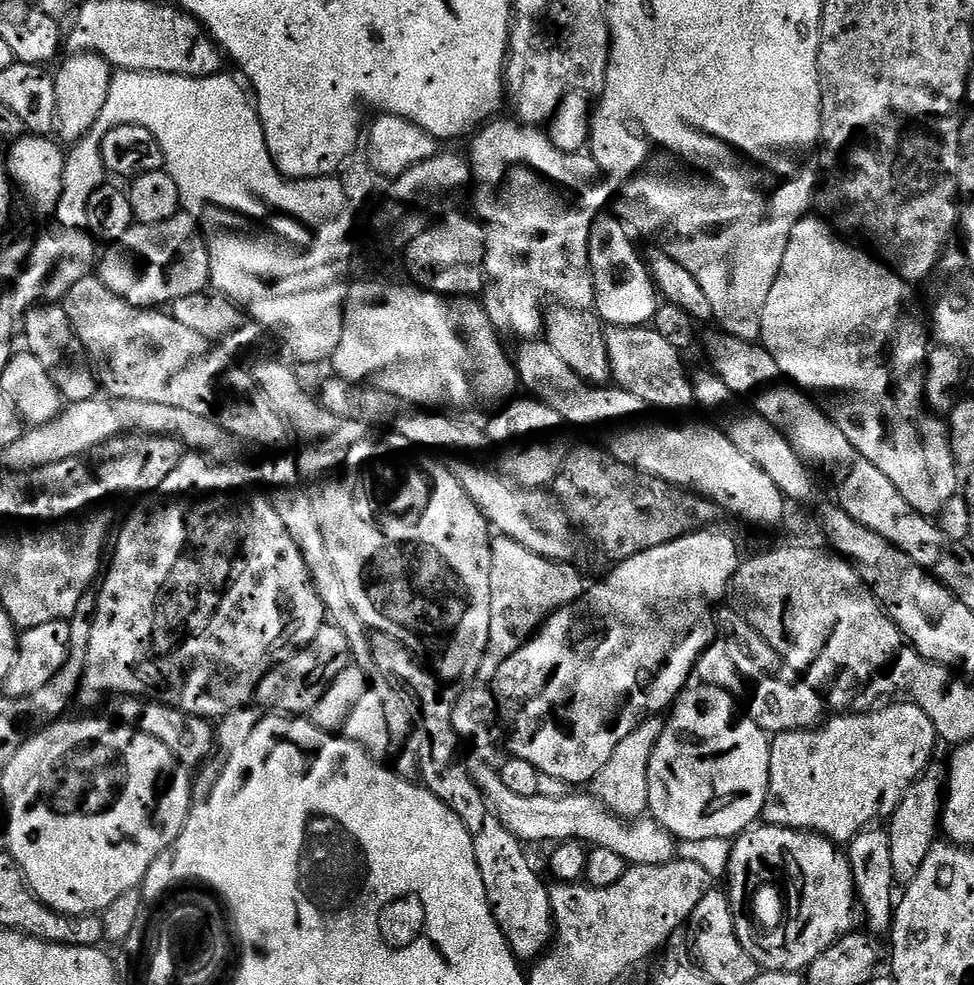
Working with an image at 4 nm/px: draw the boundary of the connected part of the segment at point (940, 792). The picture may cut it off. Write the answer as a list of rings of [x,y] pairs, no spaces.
[[[942,763],[929,764],[921,776],[916,779],[914,786],[906,790],[906,798],[894,810],[887,821],[886,831],[890,838],[890,859],[894,865],[894,878],[897,885],[906,886],[918,878],[918,870],[922,870],[922,862],[926,862],[926,854],[938,842],[942,832],[942,813],[944,797],[948,786],[948,769]]]

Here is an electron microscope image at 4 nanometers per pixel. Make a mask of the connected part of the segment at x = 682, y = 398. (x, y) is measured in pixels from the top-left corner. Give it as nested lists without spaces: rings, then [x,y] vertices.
[[[645,326],[643,328],[614,328],[607,329],[606,348],[610,350],[610,364],[612,366],[612,377],[615,383],[625,388],[630,394],[642,398],[642,402],[650,402],[653,407],[665,410],[684,410],[691,404],[695,405],[698,400],[698,392],[694,387],[694,380],[688,377],[688,368],[684,365],[685,357],[662,334],[658,334],[655,327]]]

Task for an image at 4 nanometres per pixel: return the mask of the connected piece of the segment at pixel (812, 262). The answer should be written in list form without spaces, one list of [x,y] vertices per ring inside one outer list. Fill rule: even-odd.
[[[809,214],[800,219],[798,226],[794,226],[794,230],[790,230],[790,242],[786,246],[786,254],[782,258],[780,273],[774,286],[770,286],[770,298],[766,298],[766,306],[762,306],[760,315],[762,330],[759,343],[763,344],[766,351],[772,355],[774,362],[778,362],[778,370],[782,370],[784,377],[795,384],[797,388],[809,394],[821,392],[822,395],[828,396],[828,404],[826,403],[828,415],[836,423],[838,430],[842,430],[842,434],[846,434],[846,438],[850,438],[850,442],[856,447],[858,454],[862,454],[862,458],[874,462],[874,466],[878,466],[878,470],[882,470],[882,474],[886,474],[886,478],[890,478],[890,482],[894,482],[894,486],[898,486],[902,498],[906,498],[906,502],[910,502],[910,506],[914,506],[916,512],[921,512],[923,516],[932,518],[942,510],[942,506],[946,506],[946,502],[950,502],[952,496],[957,495],[958,476],[956,480],[956,472],[958,473],[958,465],[952,453],[952,442],[947,423],[926,406],[924,398],[924,374],[930,351],[930,328],[926,323],[925,313],[924,316],[920,313],[916,292],[917,289],[913,285],[907,284],[898,273],[893,272],[875,255],[869,254],[863,247],[853,246],[845,237],[839,235],[827,220],[819,215]]]

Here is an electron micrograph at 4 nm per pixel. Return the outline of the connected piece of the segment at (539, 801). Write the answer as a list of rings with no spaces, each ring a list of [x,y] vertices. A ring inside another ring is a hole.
[[[467,761],[466,767],[468,773],[472,775],[472,781],[478,786],[478,790],[486,798],[488,807],[500,819],[502,826],[506,830],[510,830],[510,834],[514,834],[525,845],[544,844],[547,840],[552,840],[551,842],[578,840],[597,848],[614,850],[614,854],[622,854],[622,858],[632,866],[638,864],[658,866],[659,864],[670,864],[677,859],[677,841],[661,824],[657,824],[651,818],[640,818],[635,822],[629,822],[627,819],[615,816],[601,800],[591,794],[585,794],[585,796],[547,796],[547,794],[541,794],[534,798],[522,798],[520,795],[506,790],[499,771],[495,767],[491,768],[486,761]]]

